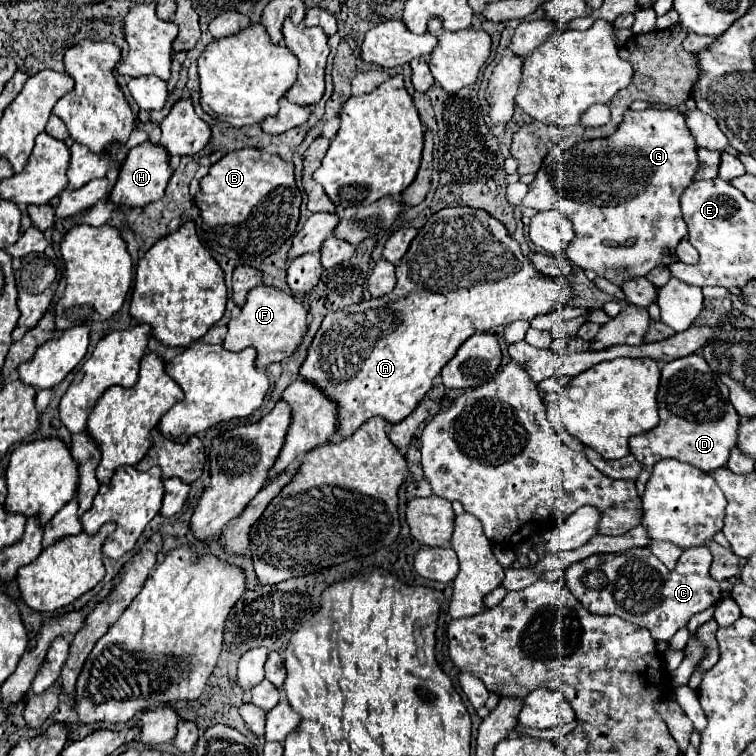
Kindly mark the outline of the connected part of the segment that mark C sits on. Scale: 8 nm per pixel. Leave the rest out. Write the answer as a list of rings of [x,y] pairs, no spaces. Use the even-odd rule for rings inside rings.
[[[708,546],[684,550],[672,570],[668,570],[648,548],[632,548],[620,554],[594,554],[592,558],[584,558],[584,562],[574,562],[572,566],[568,566],[564,578],[570,592],[592,614],[616,614],[632,624],[648,628],[656,640],[670,640],[676,630],[686,626],[694,614],[710,608],[722,598],[720,582],[716,582],[708,572],[710,562],[712,554]]]

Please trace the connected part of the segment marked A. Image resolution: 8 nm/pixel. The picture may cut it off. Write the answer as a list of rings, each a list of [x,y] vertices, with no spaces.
[[[450,206],[450,208],[442,208],[442,210],[438,210],[436,214],[432,214],[432,216],[426,220],[422,232],[418,232],[418,236],[412,240],[412,244],[410,244],[410,248],[408,248],[408,254],[404,254],[404,258],[402,258],[400,264],[396,266],[396,278],[398,278],[398,282],[396,282],[394,290],[392,290],[388,296],[364,300],[364,302],[354,304],[354,306],[348,306],[348,308],[344,308],[344,310],[330,312],[330,314],[324,318],[320,330],[316,332],[316,336],[314,336],[310,348],[308,348],[308,358],[304,360],[304,364],[302,364],[302,368],[300,368],[300,376],[302,376],[302,378],[316,382],[330,398],[334,398],[334,400],[338,402],[338,406],[340,406],[340,410],[338,410],[338,424],[340,424],[340,430],[338,430],[338,432],[340,432],[342,438],[350,436],[362,422],[370,420],[372,416],[382,416],[382,418],[386,418],[390,424],[404,420],[404,418],[416,408],[416,404],[426,396],[426,392],[432,388],[432,380],[440,374],[440,370],[448,364],[448,360],[454,358],[456,350],[458,350],[470,336],[474,336],[480,328],[490,330],[490,328],[496,328],[496,326],[508,326],[508,324],[512,324],[512,322],[516,322],[516,320],[532,320],[532,318],[538,316],[538,314],[546,314],[546,312],[550,312],[550,310],[564,308],[564,306],[568,304],[568,300],[575,297],[575,293],[567,277],[560,276],[560,278],[551,278],[550,276],[540,274],[540,272],[532,266],[532,262],[522,254],[520,244],[508,234],[506,226],[504,226],[500,220],[492,218],[486,210],[476,210],[476,208],[470,208],[470,206]]]

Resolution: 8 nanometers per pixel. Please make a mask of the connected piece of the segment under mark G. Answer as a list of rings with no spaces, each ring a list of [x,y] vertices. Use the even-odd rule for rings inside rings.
[[[648,108],[642,112],[628,110],[624,114],[624,122],[618,126],[612,138],[608,136],[600,140],[580,142],[572,150],[554,150],[538,170],[522,204],[536,210],[556,208],[558,212],[566,214],[574,224],[574,242],[570,242],[566,250],[570,262],[584,270],[594,270],[600,278],[606,278],[616,286],[622,286],[624,282],[630,282],[636,276],[646,276],[656,266],[670,266],[672,262],[678,262],[676,246],[686,236],[686,222],[682,220],[680,198],[694,180],[698,166],[700,164],[696,154],[696,142],[680,110],[676,108]],[[620,221],[624,222],[626,234],[636,236],[636,244],[606,246],[604,234],[600,234],[598,225],[615,225]]]

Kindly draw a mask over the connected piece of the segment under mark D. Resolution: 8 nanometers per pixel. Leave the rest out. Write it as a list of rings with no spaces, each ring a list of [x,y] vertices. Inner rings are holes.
[[[690,354],[662,366],[658,412],[660,422],[654,430],[630,438],[630,452],[636,460],[652,468],[664,458],[676,458],[698,466],[704,472],[714,472],[726,466],[732,446],[736,446],[740,416],[728,400],[726,384],[720,382],[702,356]]]

